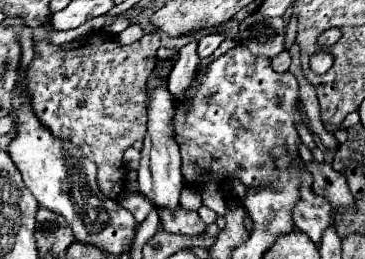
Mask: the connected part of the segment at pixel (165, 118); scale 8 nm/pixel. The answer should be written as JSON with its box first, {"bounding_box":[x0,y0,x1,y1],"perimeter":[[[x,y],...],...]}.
{"bounding_box":[139,87,183,211],"perimeter":[[[159,87],[151,93],[147,101],[147,111],[149,111],[149,125],[147,125],[147,135],[143,141],[141,149],[141,165],[139,165],[139,191],[159,209],[169,209],[175,211],[179,207],[179,193],[183,189],[183,175],[181,175],[181,155],[179,147],[173,139],[171,131],[171,119],[173,119],[173,95],[167,91],[167,87]]]}

